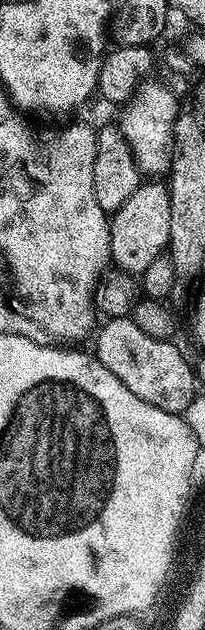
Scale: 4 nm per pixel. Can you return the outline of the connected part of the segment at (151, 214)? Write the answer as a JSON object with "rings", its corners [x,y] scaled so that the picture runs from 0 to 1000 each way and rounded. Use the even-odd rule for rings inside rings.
{"rings":[[[732,284],[673,294],[605,329],[537,344],[537,413],[620,437],[722,430],[756,411],[815,400],[829,387],[820,360],[839,348],[839,316],[824,298],[771,287],[785,286]]]}

